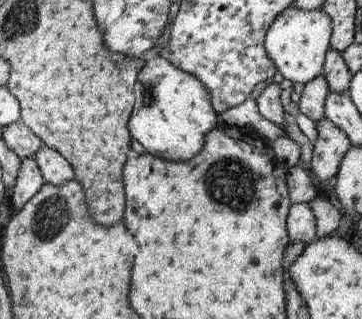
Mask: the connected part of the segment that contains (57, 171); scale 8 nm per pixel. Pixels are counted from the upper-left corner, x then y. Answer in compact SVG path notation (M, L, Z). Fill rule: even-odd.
M46 145L40 146L34 155L36 165L40 169L43 183L48 185L62 185L73 179L71 165L57 151Z

